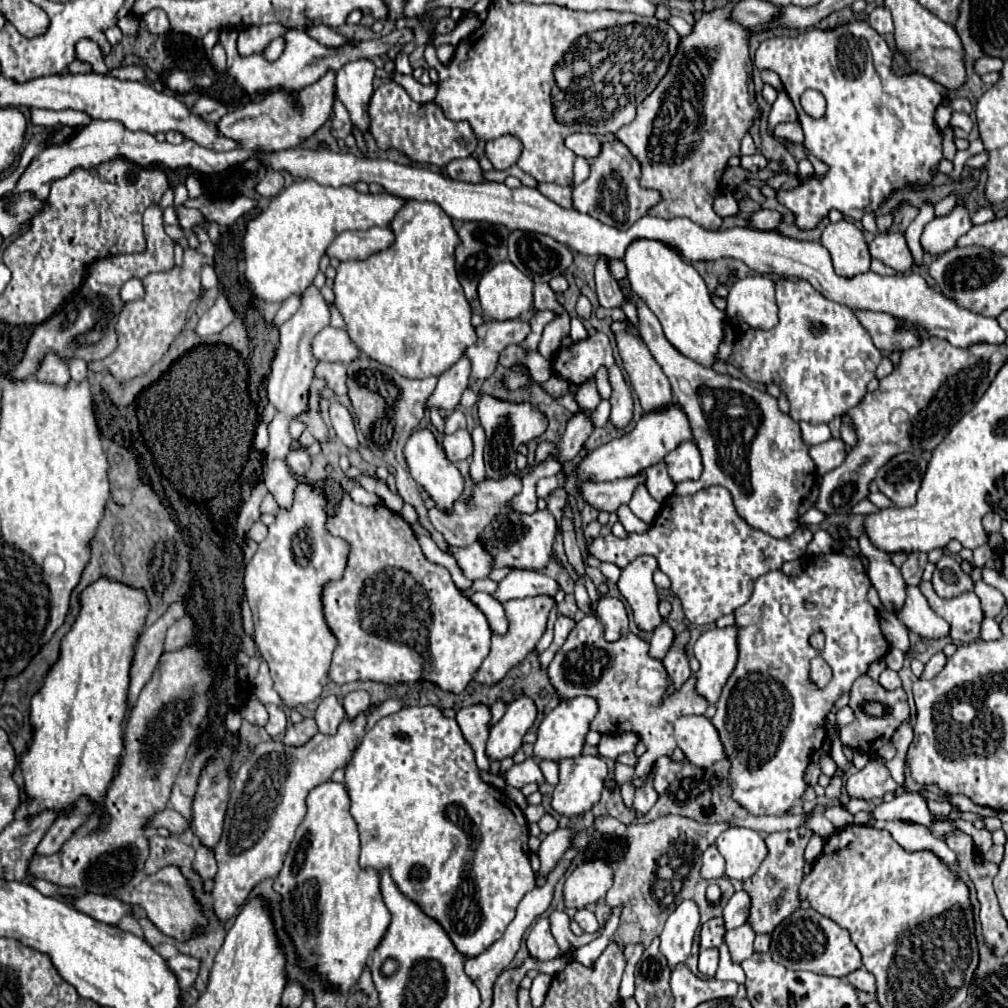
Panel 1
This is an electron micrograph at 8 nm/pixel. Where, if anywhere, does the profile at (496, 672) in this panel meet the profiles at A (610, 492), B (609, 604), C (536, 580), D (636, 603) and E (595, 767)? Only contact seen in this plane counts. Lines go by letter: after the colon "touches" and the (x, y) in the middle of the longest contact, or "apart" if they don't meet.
A: apart
B: apart
C: touches (528, 596)
D: apart
E: apart

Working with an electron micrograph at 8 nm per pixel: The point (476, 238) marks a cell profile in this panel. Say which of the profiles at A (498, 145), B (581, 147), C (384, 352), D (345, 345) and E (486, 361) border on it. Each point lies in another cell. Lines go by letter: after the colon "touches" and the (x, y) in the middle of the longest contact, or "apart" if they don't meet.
A: apart
B: apart
C: touches (455, 266)
D: apart
E: apart

